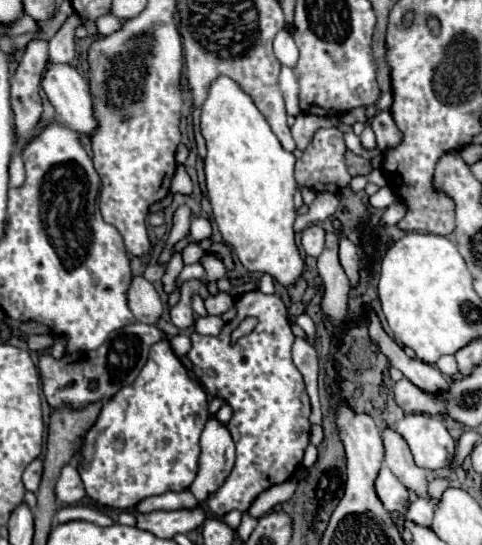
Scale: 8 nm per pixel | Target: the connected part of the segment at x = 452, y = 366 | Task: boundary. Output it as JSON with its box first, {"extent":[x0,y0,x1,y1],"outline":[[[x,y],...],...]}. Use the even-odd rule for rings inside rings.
{"extent":[437,356,457,378],"outline":[[[443,356],[439,362],[437,362],[437,368],[445,374],[445,376],[449,376],[449,378],[453,378],[453,376],[457,376],[457,364],[455,364],[455,356]]]}

